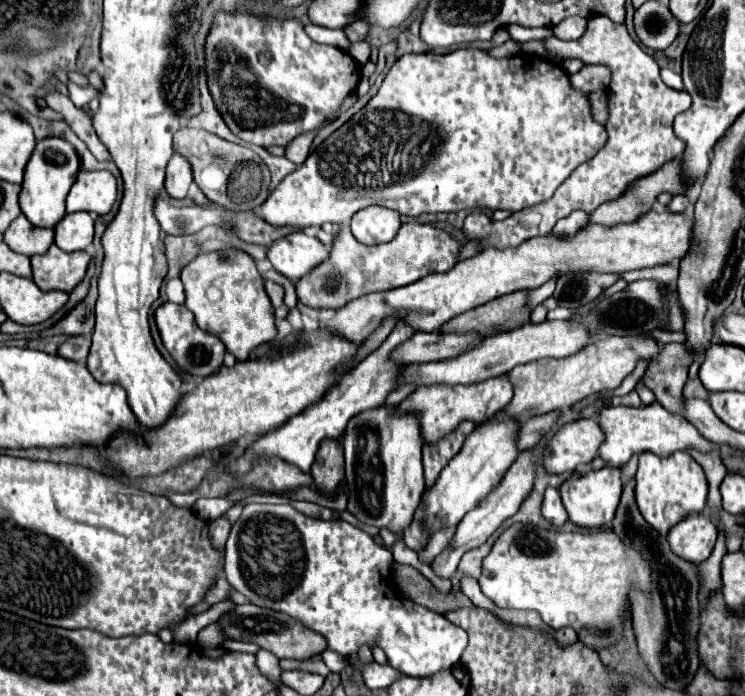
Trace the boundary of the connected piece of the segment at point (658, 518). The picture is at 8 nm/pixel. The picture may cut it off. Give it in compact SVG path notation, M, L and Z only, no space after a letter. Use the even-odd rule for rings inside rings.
M652 452L640 454L636 472L636 502L644 520L648 520L648 524L652 524L652 528L656 528L662 536L666 536L670 528L688 514L702 512L706 506L706 494L708 482L704 470L696 460L692 460L692 456L688 456L688 452L674 452L666 458Z

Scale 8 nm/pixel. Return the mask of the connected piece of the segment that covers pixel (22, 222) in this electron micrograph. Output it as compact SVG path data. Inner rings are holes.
M20 214L4 232L4 242L8 244L10 250L24 254L24 256L34 256L34 254L44 254L50 244L54 242L54 232L48 228L36 228L32 226L24 214Z

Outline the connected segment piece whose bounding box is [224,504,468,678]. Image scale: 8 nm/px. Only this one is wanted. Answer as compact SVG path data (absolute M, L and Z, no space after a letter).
M246 504L242 516L232 526L224 558L226 580L234 590L242 592L256 606L296 618L304 628L324 636L328 650L346 658L356 654L364 644L368 648L378 646L388 656L392 668L406 676L420 678L454 666L468 644L466 630L452 624L442 614L434 614L408 600L400 592L396 594L396 586L391 582L392 552L386 546L376 544L368 532L344 520L310 518L294 510L290 504Z

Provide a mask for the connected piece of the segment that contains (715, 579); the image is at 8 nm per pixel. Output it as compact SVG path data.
M718 534L718 542L714 546L714 552L708 560L704 560L702 564L698 564L700 576L702 576L702 588L698 598L702 600L706 596L706 592L718 590L720 588L720 560L726 554L726 546L724 546L724 536Z

